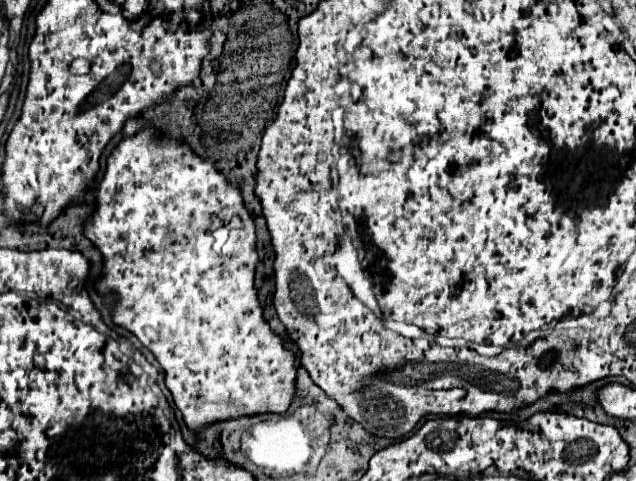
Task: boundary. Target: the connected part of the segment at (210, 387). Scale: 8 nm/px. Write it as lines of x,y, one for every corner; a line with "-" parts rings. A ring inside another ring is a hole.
146,127
142,129
138,135
134,137
126,137
118,143
118,147
112,151
112,155
108,157
106,163
106,173
104,179
98,185
98,195
96,195
96,211
94,217
88,219
84,233
86,237
102,251
104,255
104,279
98,281
98,291
106,293
106,291
118,291
120,301
116,303
114,311
112,311
112,319
116,325
128,329
130,333
134,333
138,337
138,341
150,349
154,353
154,357
158,359
158,363
162,365
164,373
166,373
166,387
172,393
172,399
176,403
176,407
182,411
184,421
190,429
198,429
206,423
218,421
218,419
232,419
238,415
254,415
254,413
284,413
294,397
294,379
296,379
296,369
294,369
294,353
284,349
282,339
278,335
274,335
268,327
268,323
262,319
262,309
260,303
256,301
256,289
254,289
254,263
258,259
256,255
256,233
254,233
254,223
250,213
246,211
240,191
232,189
228,185
228,181
224,179
224,175
212,167
212,163
208,161
200,161
186,145
174,141
174,139
162,139
158,141
154,127
-
234,215
238,215
242,219
242,227
240,229
230,229
228,241
224,243
222,251
216,253
212,249
214,245
214,237
212,231
226,225

